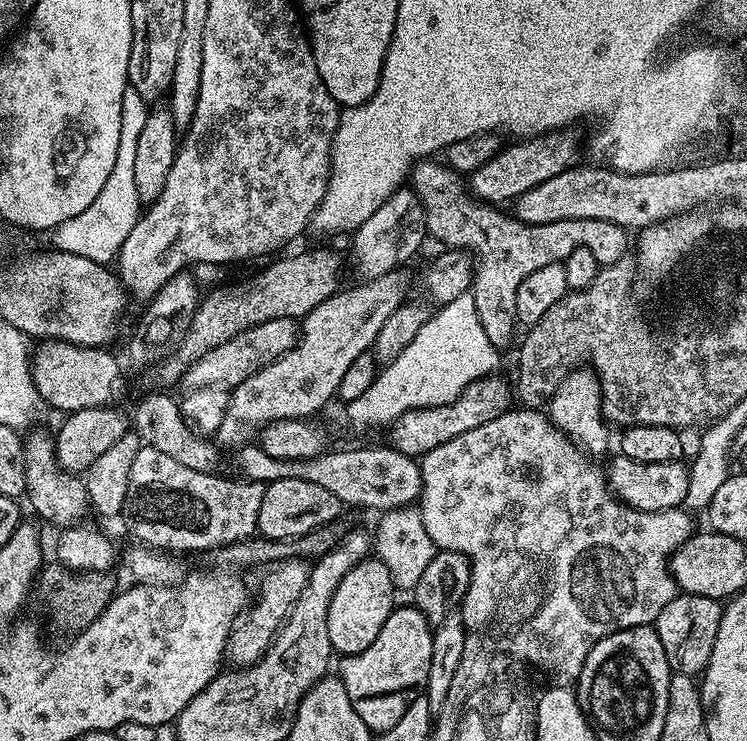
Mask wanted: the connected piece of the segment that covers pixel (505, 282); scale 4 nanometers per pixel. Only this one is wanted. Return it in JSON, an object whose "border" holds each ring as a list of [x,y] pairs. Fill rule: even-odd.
{"border":[[[417,159],[411,165],[410,186],[422,202],[428,236],[441,240],[445,249],[463,250],[474,257],[470,291],[476,307],[476,322],[483,339],[485,336],[496,348],[506,347],[512,340],[512,331],[518,328],[518,286],[534,270],[561,263],[579,248],[591,250],[602,266],[618,264],[623,256],[629,255],[629,229],[594,218],[523,224],[515,215],[508,213],[507,216],[499,207],[477,200],[465,177],[447,163],[424,159]]]}

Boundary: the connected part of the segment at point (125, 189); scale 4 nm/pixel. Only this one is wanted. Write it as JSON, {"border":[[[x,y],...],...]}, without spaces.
{"border":[[[127,88],[122,98],[122,138],[118,140],[118,158],[114,158],[114,170],[110,170],[110,178],[106,178],[106,186],[102,186],[98,198],[94,198],[94,202],[90,202],[82,214],[74,214],[74,218],[54,229],[55,247],[59,251],[78,254],[81,258],[90,258],[90,262],[107,265],[119,257],[122,242],[130,238],[130,230],[134,230],[142,215],[138,185],[134,178],[134,157],[149,111],[146,101],[133,88]]]}

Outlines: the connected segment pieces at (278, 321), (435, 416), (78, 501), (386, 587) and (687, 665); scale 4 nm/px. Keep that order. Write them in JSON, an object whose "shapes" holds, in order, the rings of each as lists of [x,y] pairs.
{"shapes":[[[[274,318],[270,322],[258,322],[258,326],[250,326],[242,330],[242,334],[234,334],[230,342],[222,342],[222,346],[214,346],[210,354],[202,354],[198,362],[187,368],[181,380],[181,385],[188,390],[193,388],[215,388],[217,386],[231,390],[246,382],[258,370],[270,366],[282,354],[286,354],[296,345],[298,335],[297,321],[290,318]]],[[[491,374],[482,376],[470,386],[466,386],[466,390],[462,390],[462,394],[454,402],[403,412],[390,425],[391,447],[407,456],[423,458],[427,452],[434,450],[434,446],[442,446],[442,442],[450,442],[450,438],[458,438],[458,434],[466,434],[466,430],[475,430],[486,422],[494,422],[494,418],[509,411],[508,392],[510,396],[509,381],[507,384],[502,377]]],[[[32,430],[23,437],[24,473],[26,474],[26,500],[44,520],[57,524],[57,529],[71,528],[81,523],[90,512],[87,483],[79,475],[66,471],[56,457],[56,442],[51,435]]],[[[379,558],[359,560],[338,582],[338,590],[334,590],[334,598],[330,602],[328,629],[333,653],[341,657],[357,656],[374,638],[378,638],[378,630],[382,630],[386,618],[390,618],[392,609],[397,607],[398,589],[391,580],[390,570]]],[[[685,592],[677,594],[658,614],[654,625],[658,638],[662,638],[662,650],[666,650],[668,664],[677,672],[699,677],[710,662],[714,650],[714,638],[718,638],[718,622],[722,622],[724,604],[702,594]]]]}

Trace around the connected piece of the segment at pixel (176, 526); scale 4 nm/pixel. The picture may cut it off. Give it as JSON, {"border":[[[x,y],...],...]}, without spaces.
{"border":[[[141,446],[130,470],[123,519],[128,519],[129,530],[140,539],[137,541],[141,545],[169,554],[206,554],[255,537],[265,485],[258,480],[227,480],[220,475],[190,470],[190,466],[174,462],[162,450]]]}

